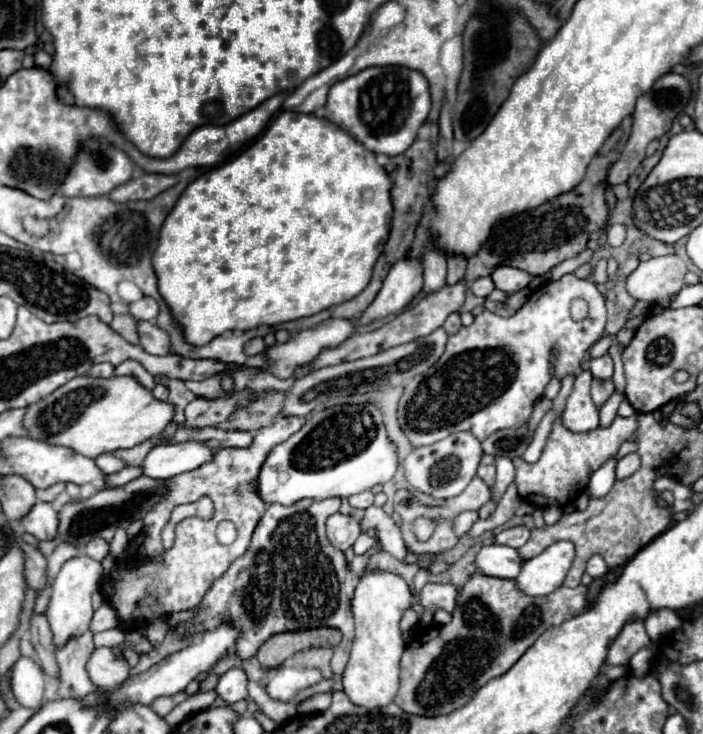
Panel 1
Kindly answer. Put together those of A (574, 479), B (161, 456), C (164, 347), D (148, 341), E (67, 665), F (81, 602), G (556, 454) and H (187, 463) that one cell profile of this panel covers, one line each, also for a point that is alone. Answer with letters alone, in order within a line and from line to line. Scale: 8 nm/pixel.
A G
B H
C D
E
F

